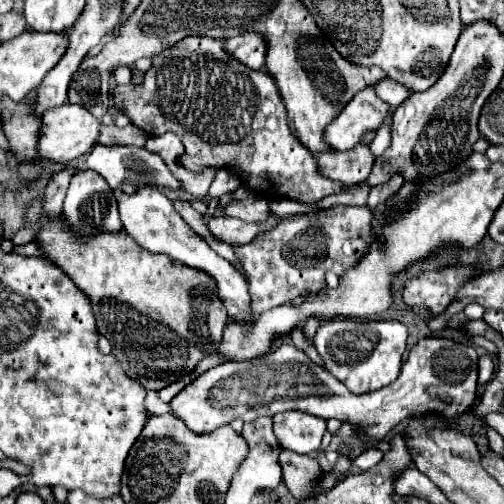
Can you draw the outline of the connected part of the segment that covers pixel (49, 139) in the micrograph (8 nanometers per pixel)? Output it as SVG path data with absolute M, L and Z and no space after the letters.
M64 103L60 107L42 113L42 125L38 133L38 155L48 161L68 163L86 155L96 145L96 137L98 137L98 119L90 115L84 107Z

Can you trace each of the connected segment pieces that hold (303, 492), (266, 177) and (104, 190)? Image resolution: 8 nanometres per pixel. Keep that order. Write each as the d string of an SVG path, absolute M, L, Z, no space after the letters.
M280 451L282 477L296 499L306 499L312 495L316 481L322 477L322 467L314 457L300 455L294 451Z
M184 37L172 49L152 57L152 67L144 73L144 81L140 85L116 85L112 97L114 107L120 109L130 123L140 127L146 135L178 135L186 147L186 155L182 155L178 163L194 175L204 171L204 167L230 169L236 171L242 185L252 193L292 199L298 203L316 203L328 195L342 193L346 187L340 181L322 177L316 157L290 133L286 123L286 107L272 77L234 61L224 53L220 39Z
M78 171L72 177L66 193L66 201L64 201L64 215L72 225L72 231L80 231L80 235L96 235L100 231L122 229L114 191L108 187L108 183L104 183L102 175L96 175L96 171Z

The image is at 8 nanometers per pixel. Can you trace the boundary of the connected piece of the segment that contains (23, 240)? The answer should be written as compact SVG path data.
M24 227L24 229L20 229L20 231L12 237L12 243L14 243L14 245L26 245L26 243L34 241L36 231L38 231L38 229L34 229L34 227Z

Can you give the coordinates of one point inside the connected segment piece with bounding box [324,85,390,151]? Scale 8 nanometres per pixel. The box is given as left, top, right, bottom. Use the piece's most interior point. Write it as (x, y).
(365, 112)

